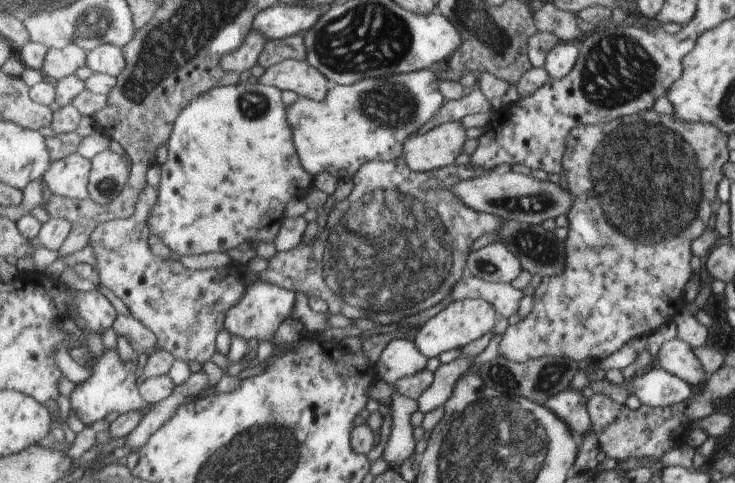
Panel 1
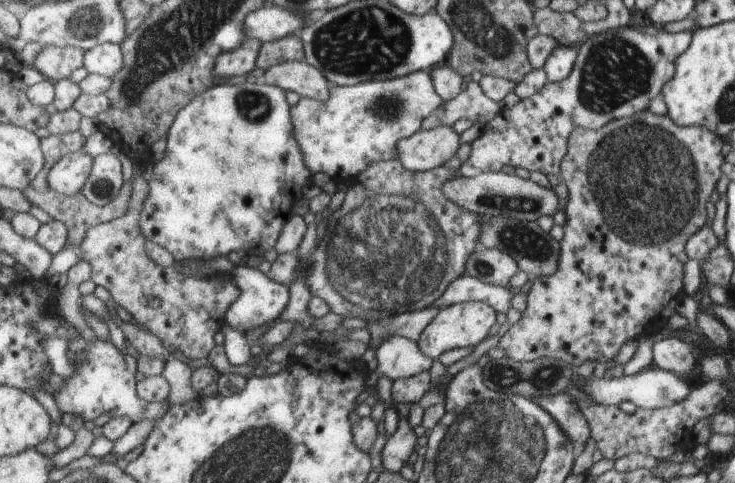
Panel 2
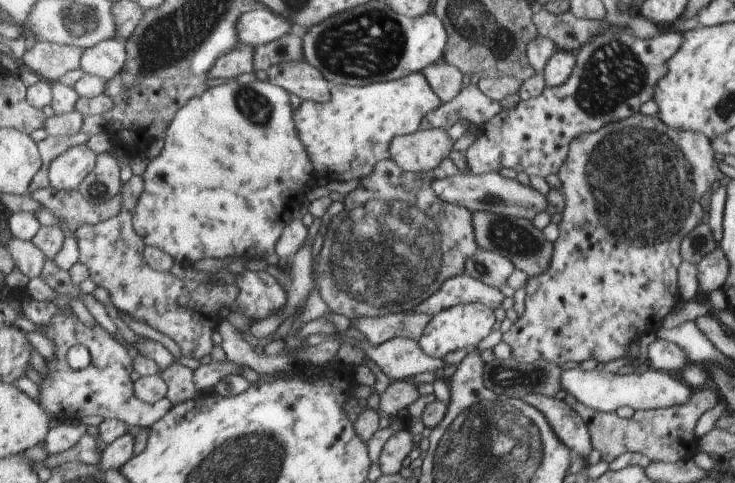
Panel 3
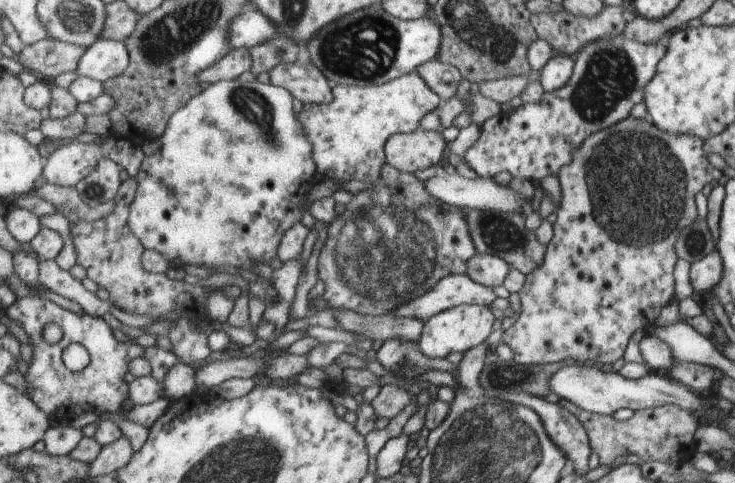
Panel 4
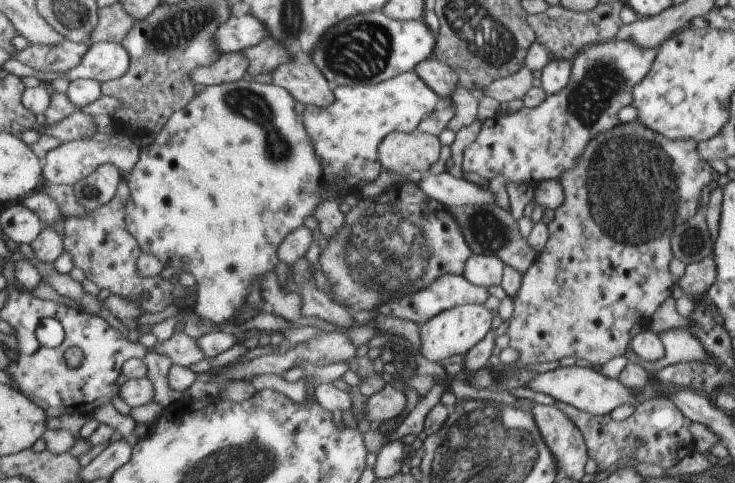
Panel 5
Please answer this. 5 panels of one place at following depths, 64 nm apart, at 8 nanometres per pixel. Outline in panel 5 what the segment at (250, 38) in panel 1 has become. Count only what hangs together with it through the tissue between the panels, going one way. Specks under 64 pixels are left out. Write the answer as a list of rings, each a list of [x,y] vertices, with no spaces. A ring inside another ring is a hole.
[[[239,51],[224,53],[220,54],[220,58],[215,60],[212,64],[209,64],[209,66],[195,68],[194,71],[190,72],[189,78],[192,84],[199,84],[199,86],[204,87],[234,82],[242,78],[243,74],[246,72],[247,66],[247,60],[245,60]]]

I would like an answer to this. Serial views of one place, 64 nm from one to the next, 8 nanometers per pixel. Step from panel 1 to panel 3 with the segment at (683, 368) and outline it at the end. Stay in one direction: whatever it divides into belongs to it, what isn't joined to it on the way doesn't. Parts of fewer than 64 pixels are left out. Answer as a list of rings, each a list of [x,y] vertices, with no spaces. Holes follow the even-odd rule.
[[[662,339],[653,340],[647,350],[645,350],[646,362],[644,366],[648,369],[664,371],[667,373],[682,370],[688,364],[681,350],[672,344]]]

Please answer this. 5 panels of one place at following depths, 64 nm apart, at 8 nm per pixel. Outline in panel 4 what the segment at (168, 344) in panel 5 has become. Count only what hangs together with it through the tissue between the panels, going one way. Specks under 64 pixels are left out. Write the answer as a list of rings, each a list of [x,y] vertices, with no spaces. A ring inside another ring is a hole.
[[[129,177],[122,183],[116,200],[116,208],[108,216],[94,221],[73,222],[70,224],[73,236],[73,246],[77,252],[77,265],[84,267],[86,278],[91,279],[99,289],[109,292],[108,300],[118,309],[130,313],[150,314],[160,316],[159,320],[173,320],[175,325],[170,330],[168,337],[172,344],[172,352],[179,357],[180,363],[189,366],[202,364],[203,358],[209,357],[207,335],[196,332],[191,328],[191,317],[205,316],[204,308],[191,308],[197,300],[205,300],[206,294],[212,289],[197,285],[186,284],[182,281],[171,280],[169,276],[149,274],[142,264],[142,255],[146,252],[145,246],[130,230],[130,207],[134,202],[138,190],[138,181]]]

